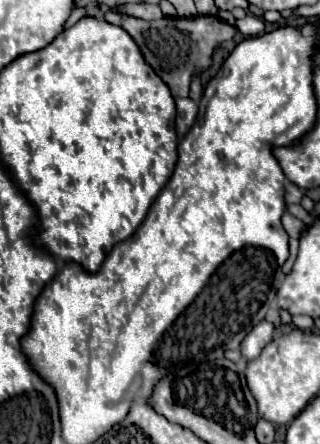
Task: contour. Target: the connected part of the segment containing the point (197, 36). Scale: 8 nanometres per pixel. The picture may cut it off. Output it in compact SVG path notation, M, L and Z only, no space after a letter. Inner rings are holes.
M193 16L193 18L169 18L159 20L141 20L141 18L123 18L119 24L139 46L143 58L153 68L153 72L169 86L171 96L187 96L193 76L199 76L213 64L215 48L231 40L237 32L235 26L217 18L217 16Z

